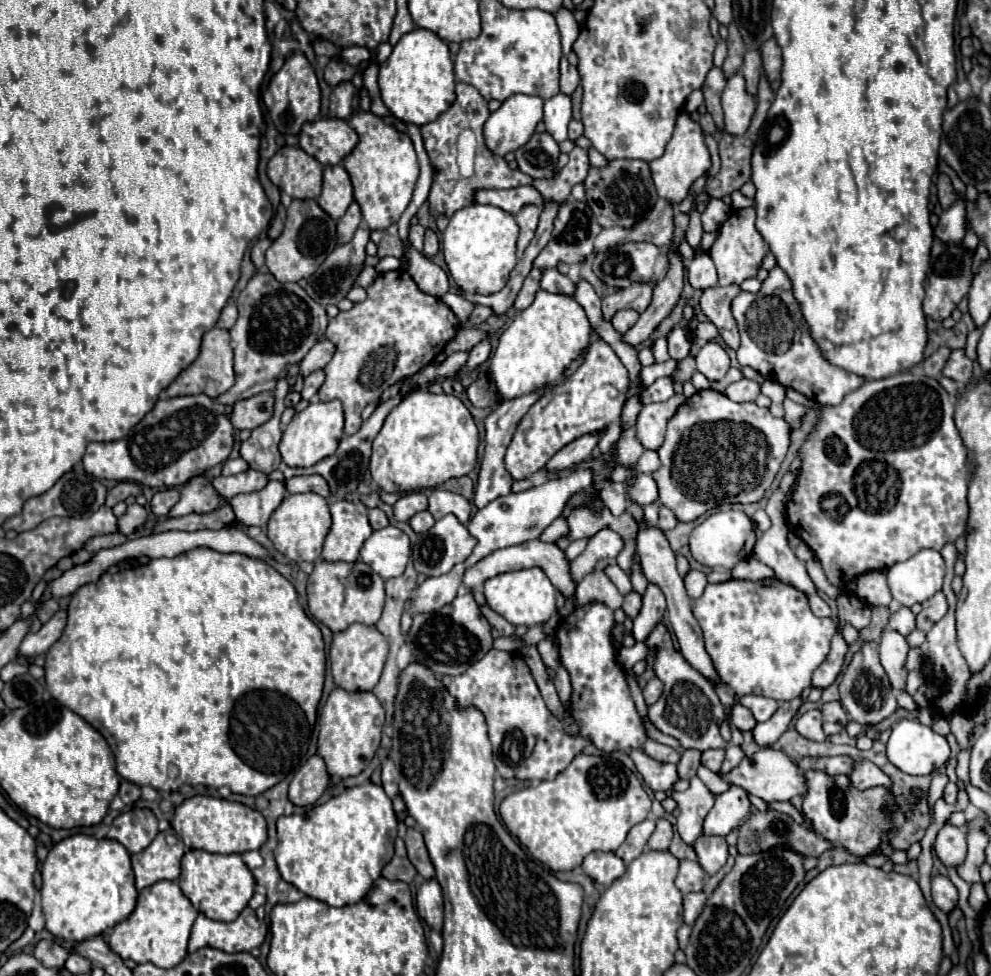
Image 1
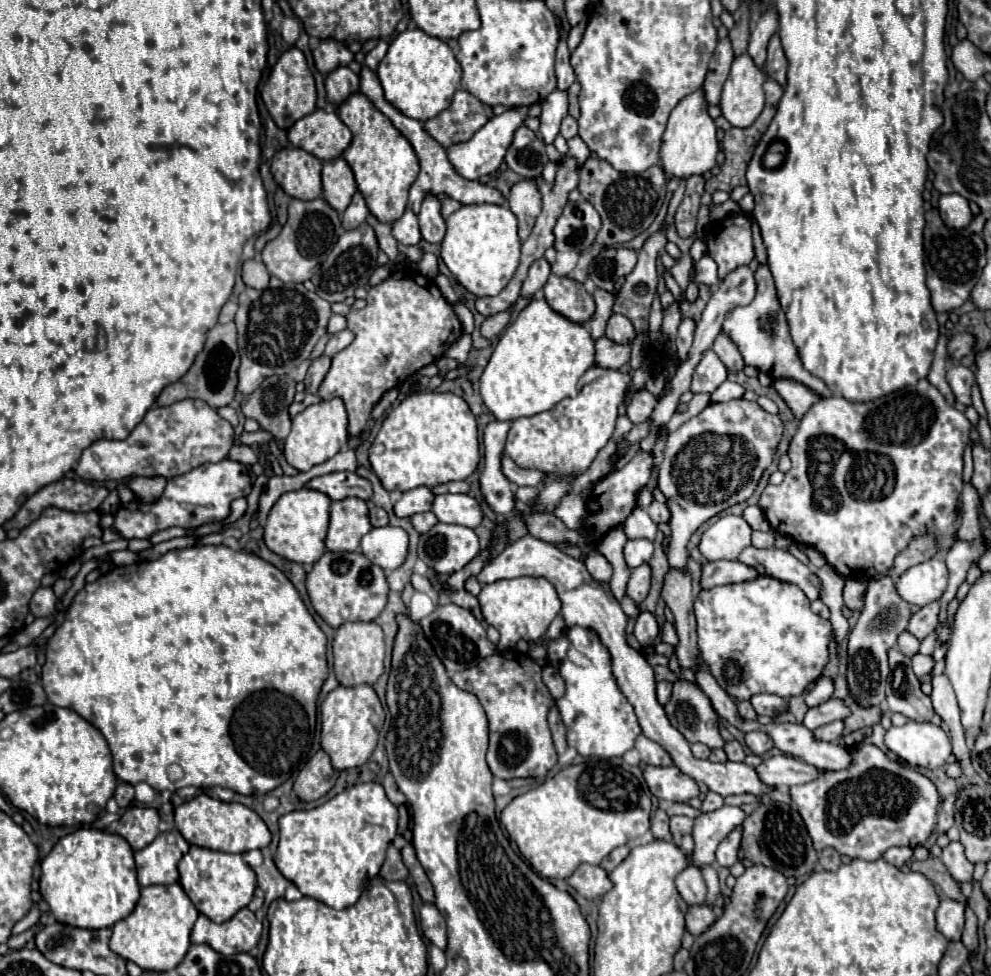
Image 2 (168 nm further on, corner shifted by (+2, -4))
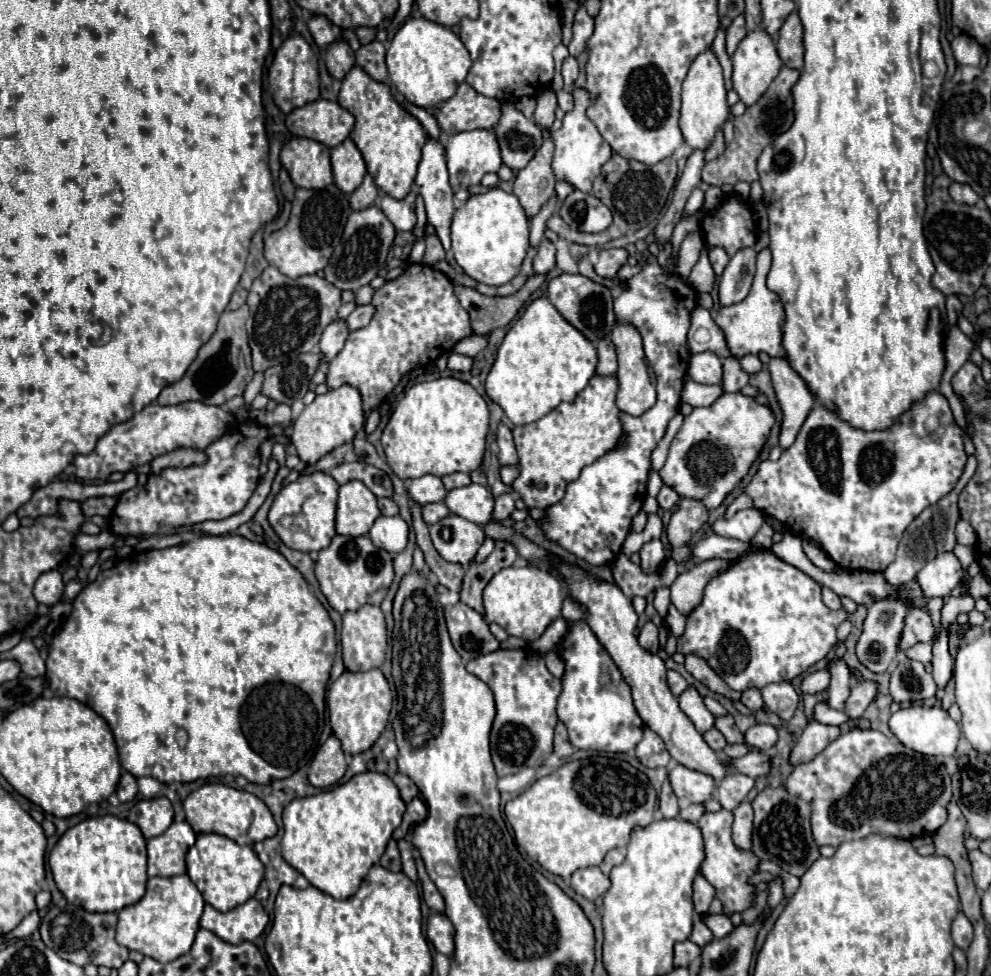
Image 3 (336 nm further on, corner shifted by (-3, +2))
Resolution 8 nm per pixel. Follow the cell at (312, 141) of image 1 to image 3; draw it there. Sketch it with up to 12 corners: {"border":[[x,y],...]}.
{"border":[[318,99],[286,117],[296,137],[336,147],[354,117]]}

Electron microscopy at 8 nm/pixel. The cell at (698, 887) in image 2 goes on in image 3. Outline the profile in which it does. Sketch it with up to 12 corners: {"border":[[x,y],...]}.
{"border":[[698,873],[694,879],[694,911],[708,913],[714,887]]}

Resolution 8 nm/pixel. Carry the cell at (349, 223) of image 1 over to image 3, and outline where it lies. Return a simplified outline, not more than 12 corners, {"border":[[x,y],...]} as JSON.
{"border":[[370,175],[350,195],[352,211],[368,209],[378,197]]}

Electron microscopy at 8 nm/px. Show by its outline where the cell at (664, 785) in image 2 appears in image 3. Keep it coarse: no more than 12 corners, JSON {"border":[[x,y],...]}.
{"border":[[674,765],[668,779],[678,799],[704,803],[716,791],[712,777]]}

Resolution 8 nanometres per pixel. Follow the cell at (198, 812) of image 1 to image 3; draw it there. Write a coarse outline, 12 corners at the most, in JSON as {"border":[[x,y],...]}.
{"border":[[208,783],[184,801],[194,833],[254,845],[278,831],[258,797]]}

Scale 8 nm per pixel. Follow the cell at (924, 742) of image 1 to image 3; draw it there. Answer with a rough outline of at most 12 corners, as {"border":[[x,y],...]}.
{"border":[[904,705],[890,731],[908,749],[950,757],[960,737],[942,707]]}

